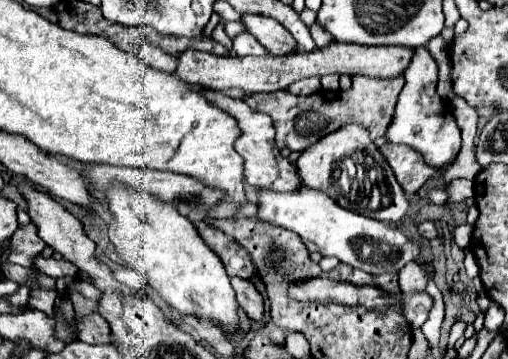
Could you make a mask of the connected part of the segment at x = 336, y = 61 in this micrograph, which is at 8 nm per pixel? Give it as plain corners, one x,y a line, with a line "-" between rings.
333,42
323,50
313,52
297,52
291,56
263,56
263,58
231,58
231,56
215,56
207,52
187,50
179,56
177,76
189,84
197,84
211,90
229,90
241,88
245,92
277,92
285,90
291,82
303,80
309,76
325,76
325,74
361,74
375,80
391,80
401,76
411,64
415,50
407,46
351,46

